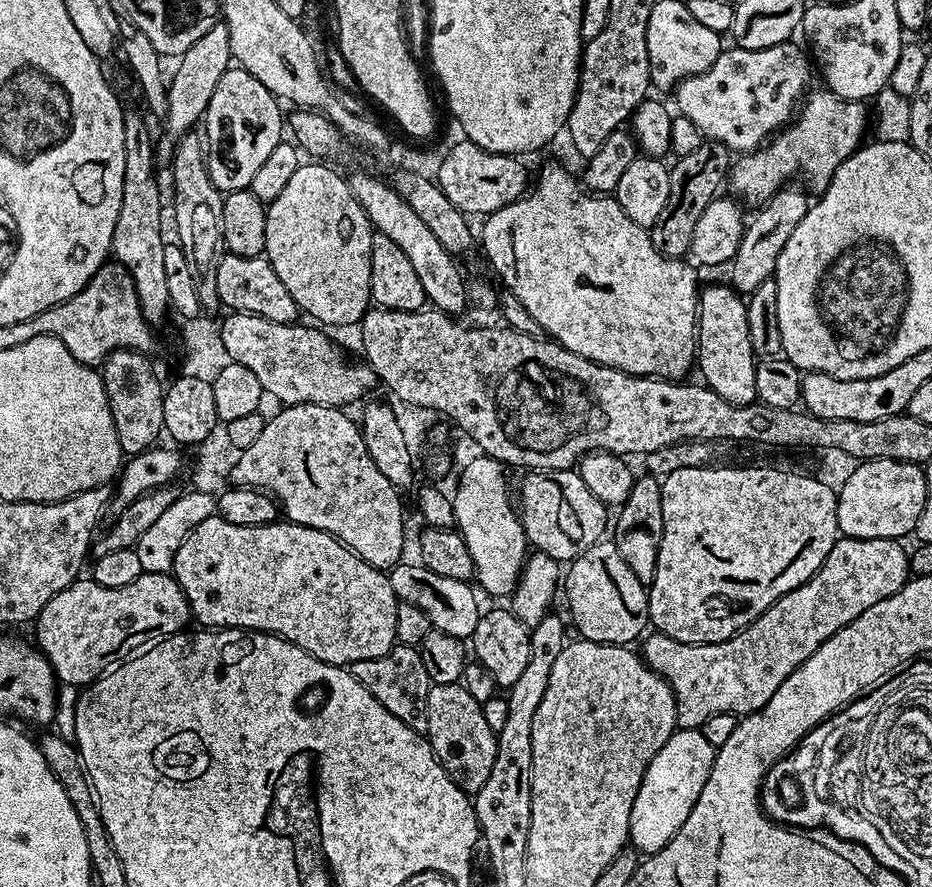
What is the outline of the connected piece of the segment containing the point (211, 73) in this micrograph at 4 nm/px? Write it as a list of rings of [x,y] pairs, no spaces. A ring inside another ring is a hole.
[[[217,22],[190,46],[175,61],[176,69],[172,78],[167,81],[168,109],[162,117],[164,123],[164,137],[155,141],[156,158],[161,165],[172,163],[172,154],[176,151],[176,141],[185,134],[193,131],[201,123],[204,111],[210,106],[210,98],[214,98],[214,86],[222,82],[222,74],[226,74],[233,63],[230,50],[230,30],[222,22]]]

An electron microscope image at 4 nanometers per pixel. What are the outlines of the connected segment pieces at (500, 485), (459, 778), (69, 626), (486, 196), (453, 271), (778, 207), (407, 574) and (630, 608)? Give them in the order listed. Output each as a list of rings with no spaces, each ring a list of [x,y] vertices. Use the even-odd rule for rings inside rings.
[[[476,454],[461,470],[456,493],[453,491],[450,496],[456,519],[455,531],[466,542],[470,558],[474,558],[475,583],[490,595],[504,598],[511,597],[515,591],[525,560],[530,555],[528,535],[524,533],[524,523],[514,503],[514,488],[508,485],[508,472],[509,469],[494,457]]]
[[[463,683],[433,684],[426,698],[426,739],[434,750],[442,770],[462,791],[475,794],[482,790],[490,770],[494,770],[496,732],[486,722],[484,705],[473,698]]]
[[[144,572],[130,586],[98,586],[91,578],[78,578],[66,590],[54,594],[34,621],[36,640],[41,652],[50,662],[57,681],[87,686],[100,679],[113,666],[127,661],[136,651],[153,642],[170,640],[178,634],[185,617],[192,615],[186,594],[175,576],[166,572]]]
[[[460,138],[449,152],[443,153],[443,158],[435,181],[440,185],[442,194],[446,194],[446,198],[450,198],[450,202],[454,202],[454,206],[469,217],[486,218],[492,212],[502,210],[502,206],[510,206],[521,200],[530,187],[530,172],[528,176],[523,159],[482,150],[482,146],[473,140]]]
[[[356,172],[353,176],[347,177],[350,190],[354,198],[362,206],[362,210],[368,215],[368,221],[375,231],[386,234],[390,242],[402,246],[406,258],[410,258],[410,263],[414,266],[418,278],[422,282],[422,290],[426,290],[426,301],[435,311],[449,314],[460,314],[464,307],[470,304],[470,288],[464,284],[464,276],[460,273],[457,257],[448,253],[434,238],[434,233],[426,227],[426,222],[410,210],[407,202],[399,196],[395,190],[387,183],[384,184],[376,176],[371,176],[368,172]]]
[[[785,186],[776,191],[765,204],[759,205],[756,212],[751,213],[747,221],[742,242],[738,246],[736,256],[730,262],[732,268],[731,287],[735,288],[737,293],[751,294],[762,286],[762,282],[773,279],[778,266],[778,254],[782,254],[782,246],[786,246],[786,238],[794,234],[794,226],[806,218],[810,207],[810,196],[803,187]]]
[[[401,562],[391,569],[392,589],[396,592],[397,601],[421,608],[426,618],[430,618],[435,631],[471,638],[482,615],[482,607],[480,608],[479,602],[476,601],[477,589],[469,581],[442,578],[442,574],[434,574],[434,570],[424,567],[419,562],[413,564],[411,568],[407,562]]]
[[[601,542],[590,546],[581,556],[577,556],[575,560],[571,561],[566,568],[566,580],[568,576],[568,608],[572,611],[572,620],[576,623],[576,628],[581,637],[590,642],[598,642],[599,644],[623,644],[625,646],[631,645],[631,640],[639,641],[645,635],[646,629],[649,627],[650,621],[648,618],[648,589],[641,580],[634,578],[634,570],[630,570],[630,566],[626,566],[626,562],[622,562],[622,554],[618,554],[615,543]]]

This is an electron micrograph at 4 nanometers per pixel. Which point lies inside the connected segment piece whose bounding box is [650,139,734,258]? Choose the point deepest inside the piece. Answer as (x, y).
(694, 180)

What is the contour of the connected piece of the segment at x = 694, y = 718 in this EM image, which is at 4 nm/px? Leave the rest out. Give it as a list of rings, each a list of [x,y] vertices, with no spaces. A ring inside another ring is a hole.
[[[844,536],[837,539],[836,545],[830,550],[830,554],[826,554],[826,558],[822,562],[820,569],[806,583],[794,590],[790,590],[785,596],[774,601],[757,620],[750,622],[741,632],[735,632],[728,640],[723,640],[717,644],[687,644],[686,642],[678,642],[674,638],[670,638],[666,634],[657,631],[645,635],[642,640],[642,645],[644,644],[644,648],[642,647],[644,663],[647,664],[651,672],[657,672],[670,686],[670,690],[676,699],[677,729],[700,728],[702,724],[706,723],[708,719],[713,718],[716,714],[726,714],[727,712],[743,718],[748,713],[757,712],[759,708],[766,706],[766,702],[770,702],[770,698],[774,698],[774,690],[778,690],[778,686],[782,686],[782,682],[786,682],[786,678],[790,678],[790,674],[794,674],[794,670],[798,670],[798,666],[802,666],[802,662],[806,662],[806,658],[810,658],[810,654],[814,654],[814,650],[818,650],[818,646],[822,646],[822,642],[826,642],[834,634],[838,634],[838,630],[842,630],[842,626],[854,622],[854,618],[858,618],[858,614],[862,614],[866,610],[870,610],[870,606],[874,606],[878,602],[890,598],[898,590],[902,590],[904,584],[908,583],[910,579],[910,569],[908,566],[909,553],[906,551],[906,548],[904,552],[902,545],[903,543],[900,540],[883,540],[882,538]]]

